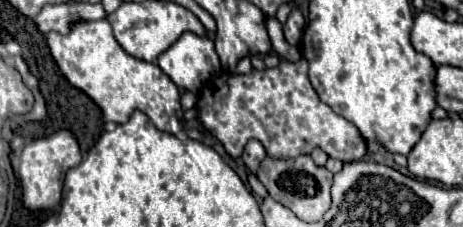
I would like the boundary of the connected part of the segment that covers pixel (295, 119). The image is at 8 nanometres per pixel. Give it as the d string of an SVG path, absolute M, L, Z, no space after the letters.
M305 58L297 64L281 60L277 68L263 72L253 70L251 74L221 74L203 88L197 110L205 130L215 136L233 158L243 154L243 148L251 138L261 140L271 158L311 154L315 146L321 146L327 156L341 162L361 160L367 152L359 130L319 100L307 78Z

